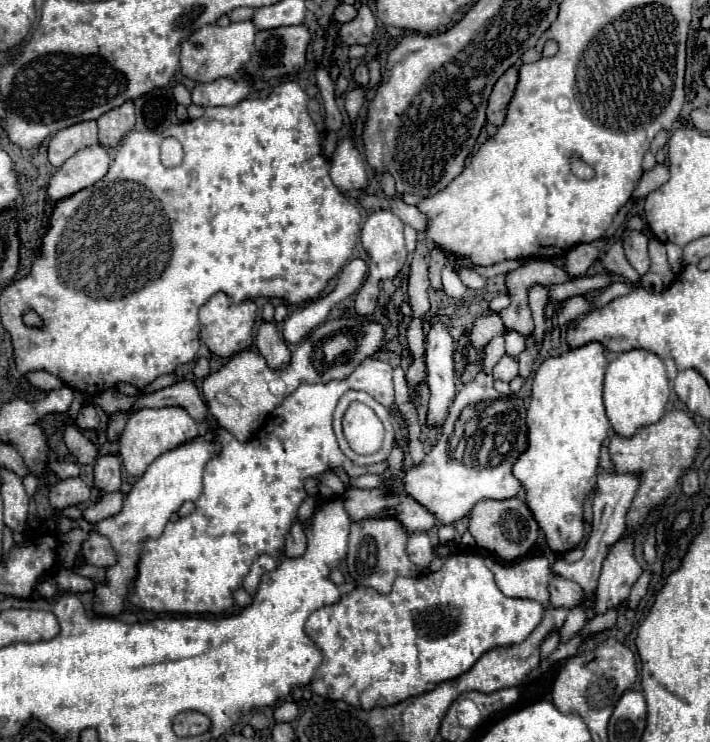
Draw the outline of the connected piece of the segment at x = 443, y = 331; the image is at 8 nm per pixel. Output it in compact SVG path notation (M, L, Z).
M441 320L431 324L425 338L425 364L427 382L431 390L429 398L429 424L441 424L449 404L455 396L455 370L453 370L453 338L449 326Z

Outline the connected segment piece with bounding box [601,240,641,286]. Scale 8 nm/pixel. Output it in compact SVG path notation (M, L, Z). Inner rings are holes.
M621 240L611 244L609 250L605 252L603 256L603 266L607 272L615 274L615 276L623 276L627 278L627 282L631 282L633 286L641 286L641 276L631 268L631 264L625 260L625 254L623 254L623 246L621 246Z

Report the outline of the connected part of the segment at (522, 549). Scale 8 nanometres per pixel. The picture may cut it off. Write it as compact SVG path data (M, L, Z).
M509 498L509 500L483 500L473 506L469 512L469 526L467 530L475 538L479 548L485 548L489 552L497 552L503 560L517 560L529 552L529 548L535 544L539 536L539 526L533 520L527 504L521 498Z

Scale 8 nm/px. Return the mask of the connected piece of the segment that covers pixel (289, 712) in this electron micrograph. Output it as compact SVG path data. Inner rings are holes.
M285 700L283 704L279 704L279 706L275 708L275 714L273 714L275 722L291 722L295 716L297 716L297 706L295 706L293 700L291 700L291 702Z

